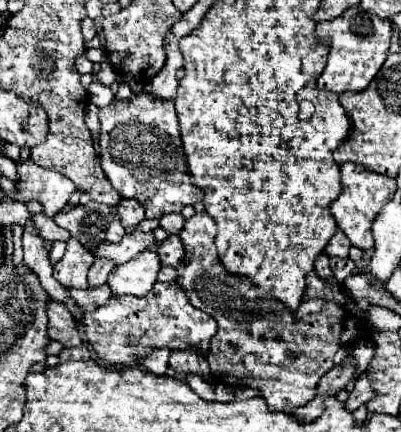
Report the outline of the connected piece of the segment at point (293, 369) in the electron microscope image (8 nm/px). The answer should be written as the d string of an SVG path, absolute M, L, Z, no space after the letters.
M197 212L187 222L183 220L181 214L165 214L165 216L161 216L161 228L167 234L179 234L183 248L185 248L185 258L183 258L183 264L179 264L179 268L177 268L175 282L181 284L181 288L187 292L187 296L189 296L191 304L195 304L195 308L205 310L207 314L211 314L217 320L219 328L217 328L217 334L211 338L211 346L207 352L211 374L215 378L219 378L223 384L233 386L233 388L257 388L261 392L261 396L265 398L271 412L291 414L295 408L307 404L315 396L319 378L331 370L333 356L339 350L339 346L349 346L349 342L353 346L357 340L361 340L359 328L369 330L365 326L363 314L355 308L355 302L341 288L325 284L315 272L311 274L311 282L303 294L301 308L297 308L297 312L293 312L295 322L281 324L281 316L287 314L289 310L277 300L259 298L251 282L229 274L223 268L223 264L219 262L219 256L217 256L217 250L213 244L215 222L207 212Z

